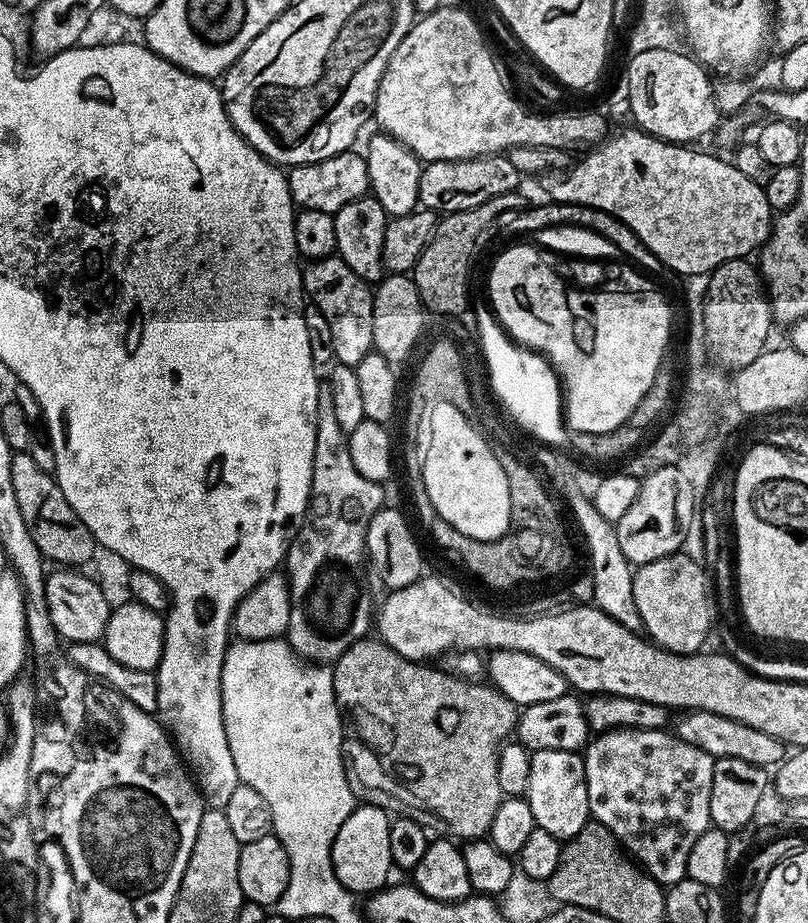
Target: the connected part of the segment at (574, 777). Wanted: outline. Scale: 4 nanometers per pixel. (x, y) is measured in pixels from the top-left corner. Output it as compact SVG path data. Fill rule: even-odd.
M538 750L531 753L530 759L526 799L536 827L546 830L546 834L554 834L556 840L567 842L590 819L583 755L566 750Z

